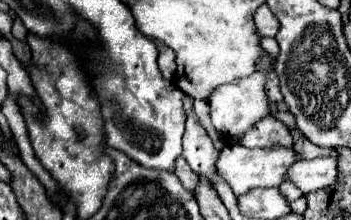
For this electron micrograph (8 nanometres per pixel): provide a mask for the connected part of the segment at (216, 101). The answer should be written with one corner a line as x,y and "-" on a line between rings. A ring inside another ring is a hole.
260,70
260,72
254,72
252,76
248,76
244,80
222,84
208,98
212,124
214,124
214,128
218,132
222,132
222,136
226,138
228,144
238,144
238,140
242,138
242,134
246,130
250,130
258,120
262,120
262,118
266,118
270,114
270,106
268,106
270,102
268,102
266,90
264,90
266,80
268,80
268,72
270,70

